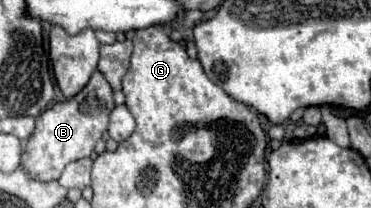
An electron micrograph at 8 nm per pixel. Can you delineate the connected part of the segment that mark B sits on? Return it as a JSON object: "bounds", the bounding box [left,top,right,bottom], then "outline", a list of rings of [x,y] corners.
{"bounds":[21,71,115,181],"outline":[[[95,71],[91,81],[87,83],[87,87],[81,93],[77,93],[69,101],[51,105],[49,109],[45,109],[41,113],[41,117],[37,117],[35,131],[27,141],[25,153],[21,155],[23,169],[39,181],[51,181],[61,175],[61,169],[65,169],[65,165],[69,161],[89,157],[93,153],[95,143],[107,131],[109,113],[113,107],[115,107],[113,89],[107,83],[107,79],[103,77],[103,73]]]}

